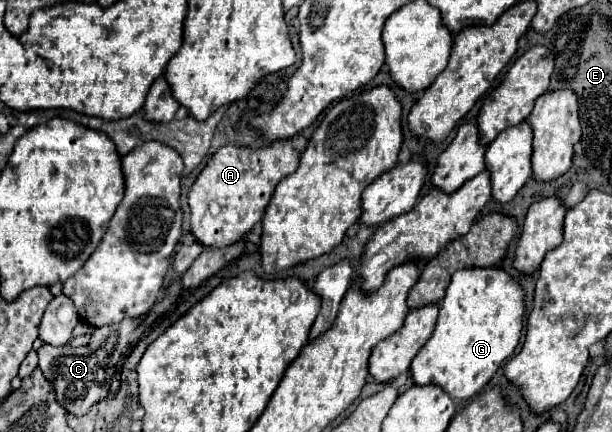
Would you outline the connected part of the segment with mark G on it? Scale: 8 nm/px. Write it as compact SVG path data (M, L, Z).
M501 266L465 268L451 276L439 308L435 332L413 358L411 374L415 384L439 384L453 400L469 400L515 352L523 330L525 290Z

